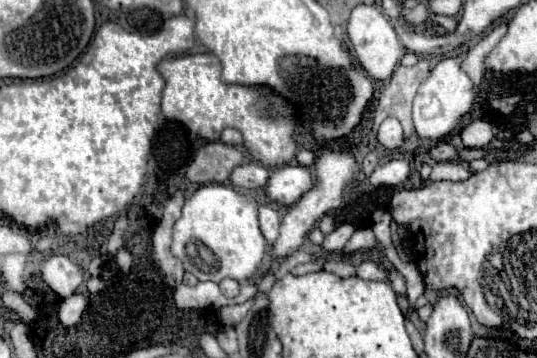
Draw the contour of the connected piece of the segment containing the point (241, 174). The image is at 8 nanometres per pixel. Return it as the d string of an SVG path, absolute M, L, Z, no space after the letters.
M249 162L243 164L239 168L235 168L231 172L231 182L239 188L247 188L247 190L261 190L265 188L267 180L269 180L269 168L265 168L259 162Z

